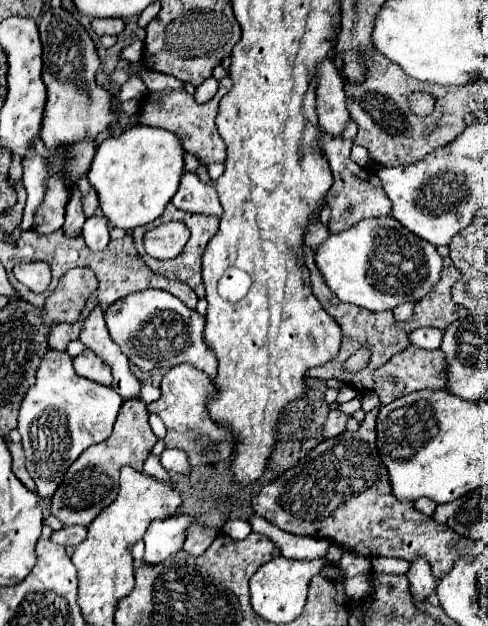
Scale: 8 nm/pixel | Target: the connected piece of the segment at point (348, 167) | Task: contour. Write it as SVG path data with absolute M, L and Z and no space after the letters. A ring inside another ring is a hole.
M321 131L319 135L319 151L327 159L331 173L333 173L333 185L325 197L325 203L331 211L331 219L329 219L331 233L339 233L345 227L351 227L365 217L377 217L377 215L391 213L391 201L387 199L383 185L379 183L379 177L371 173L369 169L351 161L351 147L353 147L353 139L333 137L333 135L327 135L325 131Z

